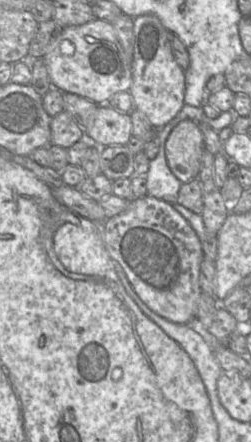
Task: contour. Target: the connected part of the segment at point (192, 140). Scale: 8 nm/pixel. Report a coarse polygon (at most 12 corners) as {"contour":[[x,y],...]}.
{"contour":[[185,119],[165,143],[182,183],[198,178],[204,150],[198,123]]}

